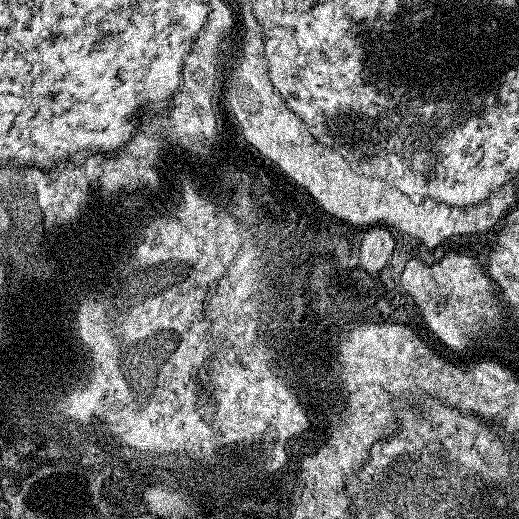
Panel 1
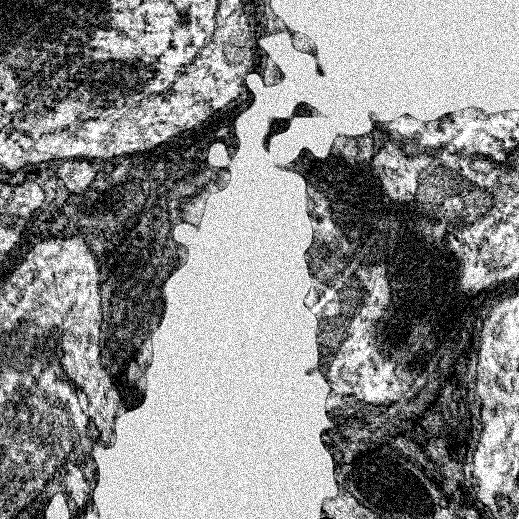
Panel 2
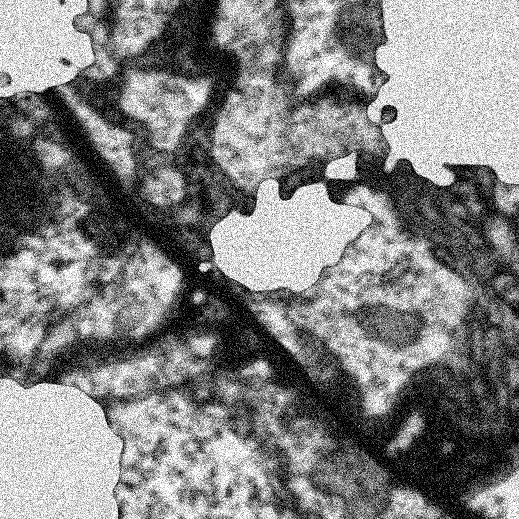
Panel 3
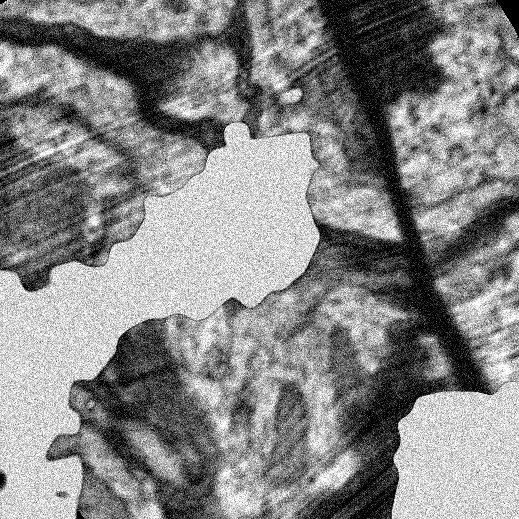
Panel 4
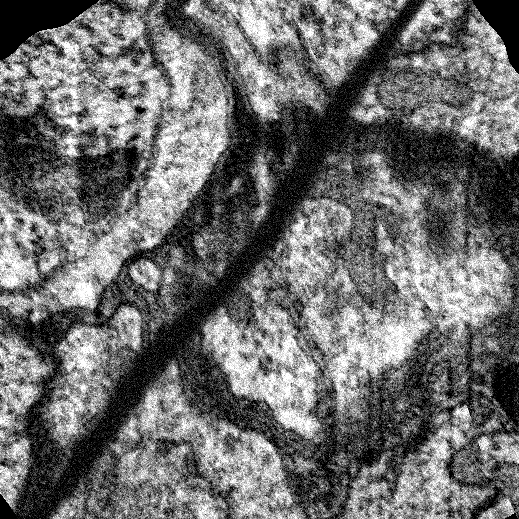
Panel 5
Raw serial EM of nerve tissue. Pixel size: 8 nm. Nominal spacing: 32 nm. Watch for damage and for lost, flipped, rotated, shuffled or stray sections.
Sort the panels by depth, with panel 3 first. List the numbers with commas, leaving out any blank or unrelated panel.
3, 4, 1, 2, 5

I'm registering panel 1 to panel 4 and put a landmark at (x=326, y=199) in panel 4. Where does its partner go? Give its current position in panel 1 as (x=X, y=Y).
(x=349, y=192)

